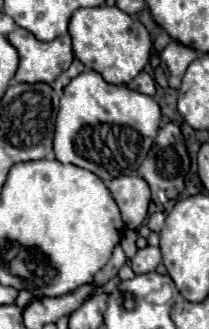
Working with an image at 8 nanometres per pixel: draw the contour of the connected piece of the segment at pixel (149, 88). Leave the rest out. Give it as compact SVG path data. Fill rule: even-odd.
M140 72L140 74L128 84L128 88L134 88L136 92L142 92L142 94L148 94L148 96L154 96L154 92L156 92L156 84L154 84L152 76L146 74L146 72Z

